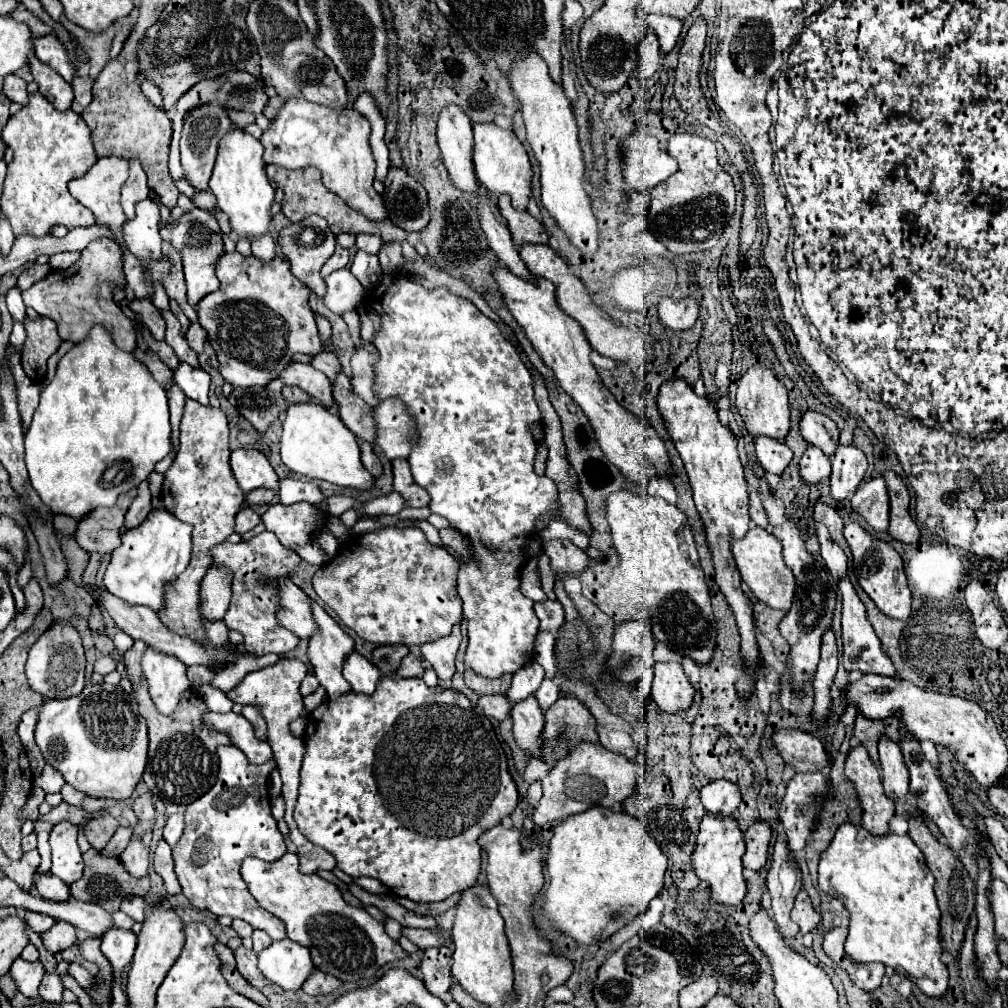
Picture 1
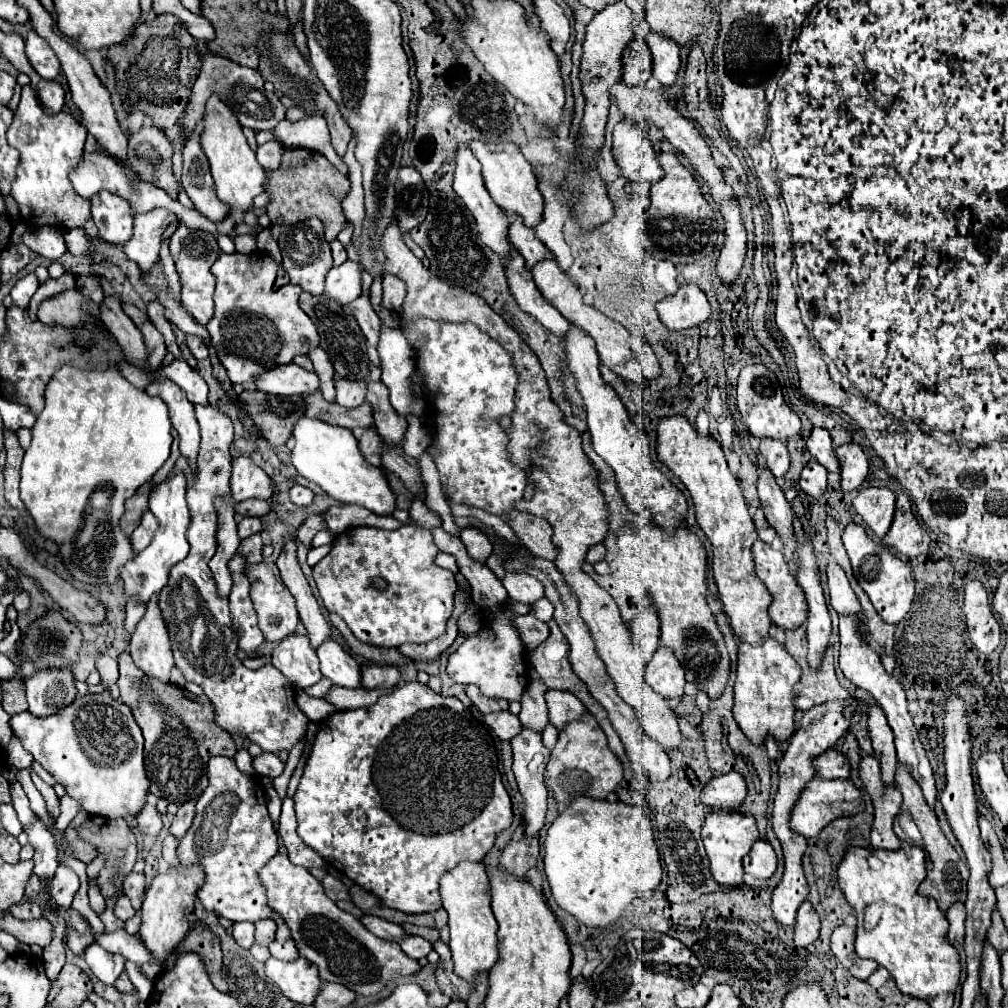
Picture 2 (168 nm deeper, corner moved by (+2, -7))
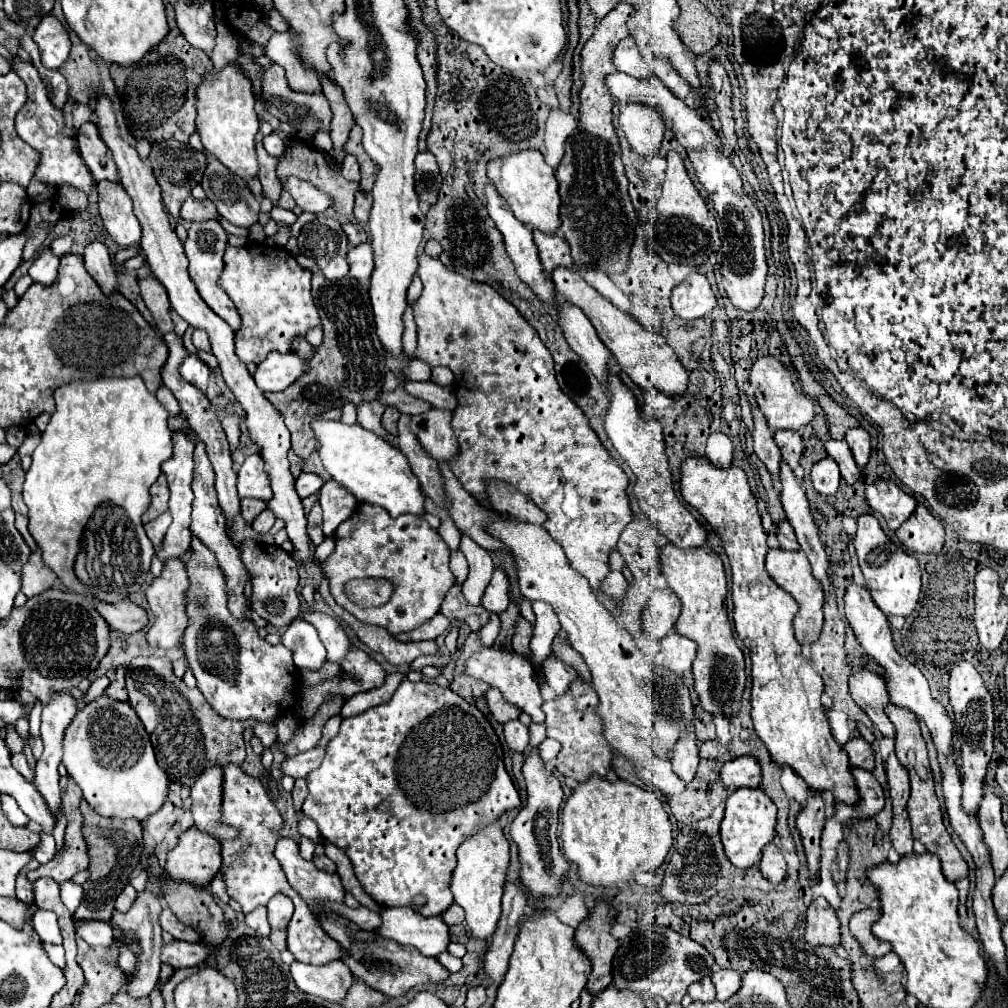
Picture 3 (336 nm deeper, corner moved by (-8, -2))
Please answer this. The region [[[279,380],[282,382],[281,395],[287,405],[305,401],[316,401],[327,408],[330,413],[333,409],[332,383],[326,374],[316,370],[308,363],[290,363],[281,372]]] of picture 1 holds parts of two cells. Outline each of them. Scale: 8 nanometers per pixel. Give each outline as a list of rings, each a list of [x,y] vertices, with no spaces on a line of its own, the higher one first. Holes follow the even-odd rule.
[[[299,362],[290,363],[284,372],[281,372],[279,380],[282,385],[300,388],[313,401],[319,402],[323,408],[327,408],[330,413],[336,413],[336,410],[332,407],[331,380],[312,365]]]
[[[283,385],[281,388],[281,395],[287,405],[312,400],[311,397],[308,397],[303,390],[293,386]]]

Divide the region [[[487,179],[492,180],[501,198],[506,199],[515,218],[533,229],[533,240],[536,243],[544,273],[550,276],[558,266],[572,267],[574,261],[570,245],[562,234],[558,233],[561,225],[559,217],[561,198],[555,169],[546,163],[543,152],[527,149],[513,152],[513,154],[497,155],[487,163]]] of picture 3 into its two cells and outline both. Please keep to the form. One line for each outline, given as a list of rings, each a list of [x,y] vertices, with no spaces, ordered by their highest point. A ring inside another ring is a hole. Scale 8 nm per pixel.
[[[535,149],[519,150],[513,154],[497,155],[487,163],[487,179],[491,179],[505,198],[516,219],[527,224],[531,229],[538,229],[544,234],[555,235],[561,225],[559,210],[561,198],[555,169],[546,163],[543,152]]]
[[[533,229],[533,240],[538,249],[538,256],[543,271],[547,276],[558,266],[570,268],[573,266],[571,248],[562,234],[544,234],[538,229]]]

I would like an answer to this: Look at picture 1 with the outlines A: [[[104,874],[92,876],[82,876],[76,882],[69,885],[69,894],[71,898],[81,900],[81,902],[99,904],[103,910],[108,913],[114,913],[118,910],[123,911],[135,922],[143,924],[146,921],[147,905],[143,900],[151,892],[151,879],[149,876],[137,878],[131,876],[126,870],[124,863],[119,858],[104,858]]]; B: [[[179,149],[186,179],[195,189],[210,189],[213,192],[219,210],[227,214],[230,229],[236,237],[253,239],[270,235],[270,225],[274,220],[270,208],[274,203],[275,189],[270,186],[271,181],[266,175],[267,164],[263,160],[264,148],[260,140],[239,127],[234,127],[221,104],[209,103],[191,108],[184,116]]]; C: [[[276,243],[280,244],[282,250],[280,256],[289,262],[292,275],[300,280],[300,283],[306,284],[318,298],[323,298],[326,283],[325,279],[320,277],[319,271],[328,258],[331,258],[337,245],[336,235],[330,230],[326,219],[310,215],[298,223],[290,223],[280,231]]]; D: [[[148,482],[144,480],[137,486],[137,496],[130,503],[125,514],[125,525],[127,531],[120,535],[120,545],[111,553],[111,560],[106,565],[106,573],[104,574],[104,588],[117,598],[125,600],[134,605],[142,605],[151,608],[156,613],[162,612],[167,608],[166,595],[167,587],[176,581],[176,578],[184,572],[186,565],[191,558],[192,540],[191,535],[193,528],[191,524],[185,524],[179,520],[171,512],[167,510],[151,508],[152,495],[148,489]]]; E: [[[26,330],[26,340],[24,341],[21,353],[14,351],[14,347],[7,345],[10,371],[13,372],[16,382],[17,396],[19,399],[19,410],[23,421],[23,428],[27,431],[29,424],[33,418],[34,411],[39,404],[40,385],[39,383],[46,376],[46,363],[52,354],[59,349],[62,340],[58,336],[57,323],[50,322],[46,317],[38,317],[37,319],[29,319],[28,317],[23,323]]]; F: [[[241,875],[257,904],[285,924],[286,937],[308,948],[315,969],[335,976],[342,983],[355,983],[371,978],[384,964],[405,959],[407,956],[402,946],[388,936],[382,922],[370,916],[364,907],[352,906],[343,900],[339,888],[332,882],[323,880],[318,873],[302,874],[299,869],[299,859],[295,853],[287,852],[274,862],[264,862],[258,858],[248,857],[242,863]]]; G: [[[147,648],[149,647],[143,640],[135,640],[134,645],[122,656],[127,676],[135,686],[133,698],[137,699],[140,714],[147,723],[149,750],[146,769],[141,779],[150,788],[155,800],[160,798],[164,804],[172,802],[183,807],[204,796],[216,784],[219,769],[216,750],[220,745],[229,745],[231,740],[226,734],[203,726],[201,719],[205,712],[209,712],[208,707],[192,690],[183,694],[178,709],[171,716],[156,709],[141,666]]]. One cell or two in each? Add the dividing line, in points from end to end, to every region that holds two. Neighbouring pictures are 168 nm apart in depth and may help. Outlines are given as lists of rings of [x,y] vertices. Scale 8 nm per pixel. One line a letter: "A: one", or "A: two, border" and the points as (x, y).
A: two, border (142, 898), (137, 895), (126, 897), (120, 904), (121, 909)
B: two, border (234, 127), (219, 140), (215, 162), (208, 180), (209, 188)
C: one
D: two, border (153, 510), (141, 523), (127, 530)
E: two, border (21, 353), (20, 364), (23, 371), (34, 382), (38, 383)
F: one
G: one

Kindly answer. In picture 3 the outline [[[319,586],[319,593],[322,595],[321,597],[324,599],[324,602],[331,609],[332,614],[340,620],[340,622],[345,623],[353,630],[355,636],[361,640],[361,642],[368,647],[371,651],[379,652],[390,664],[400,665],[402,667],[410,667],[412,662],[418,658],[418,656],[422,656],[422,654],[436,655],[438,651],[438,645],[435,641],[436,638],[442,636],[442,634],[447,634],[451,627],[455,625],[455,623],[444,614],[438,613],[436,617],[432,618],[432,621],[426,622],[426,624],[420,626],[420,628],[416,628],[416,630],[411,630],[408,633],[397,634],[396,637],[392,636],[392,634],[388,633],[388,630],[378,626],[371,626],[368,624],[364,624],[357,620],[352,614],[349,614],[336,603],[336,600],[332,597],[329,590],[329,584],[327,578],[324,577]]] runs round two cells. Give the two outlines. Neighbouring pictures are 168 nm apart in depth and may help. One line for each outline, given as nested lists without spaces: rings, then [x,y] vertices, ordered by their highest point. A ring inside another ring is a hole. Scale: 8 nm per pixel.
[[[324,577],[319,586],[319,593],[324,602],[331,609],[332,614],[353,630],[355,636],[371,651],[379,652],[390,664],[410,667],[412,662],[422,654],[436,655],[438,645],[434,640],[421,642],[399,642],[388,630],[378,626],[364,624],[349,614],[336,603],[329,590],[327,578]]]
[[[438,613],[436,617],[432,618],[432,621],[426,622],[426,624],[416,628],[416,630],[411,630],[408,633],[397,634],[396,639],[402,643],[408,642],[421,642],[425,640],[436,640],[442,634],[447,634],[451,627],[455,623],[444,614]]]

